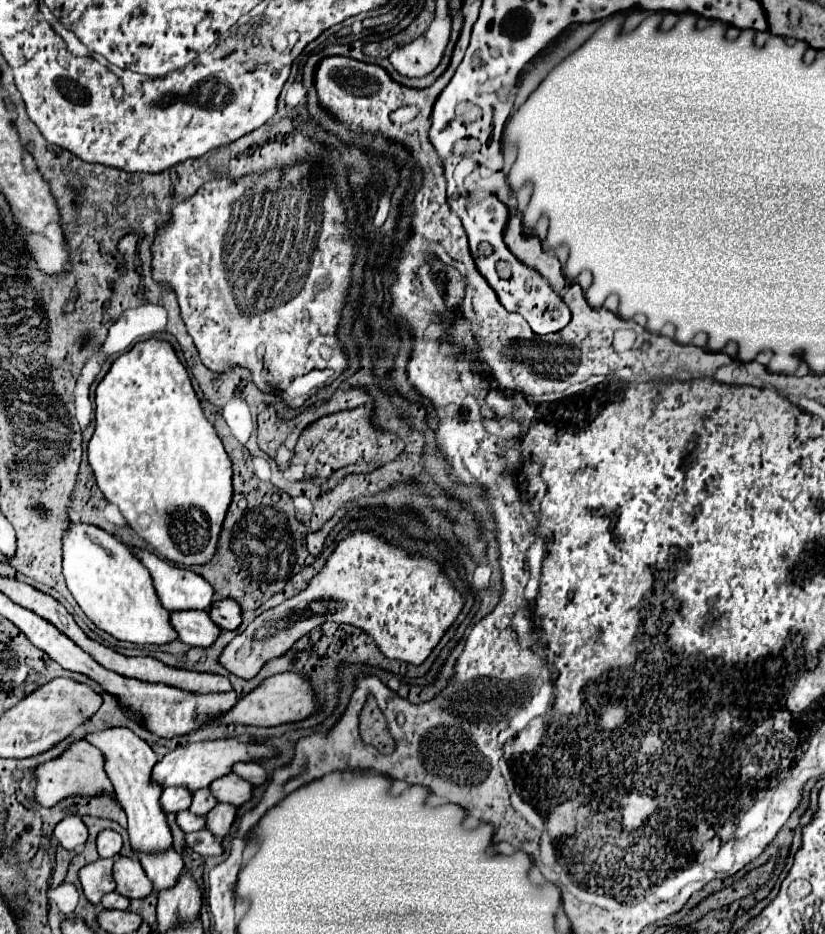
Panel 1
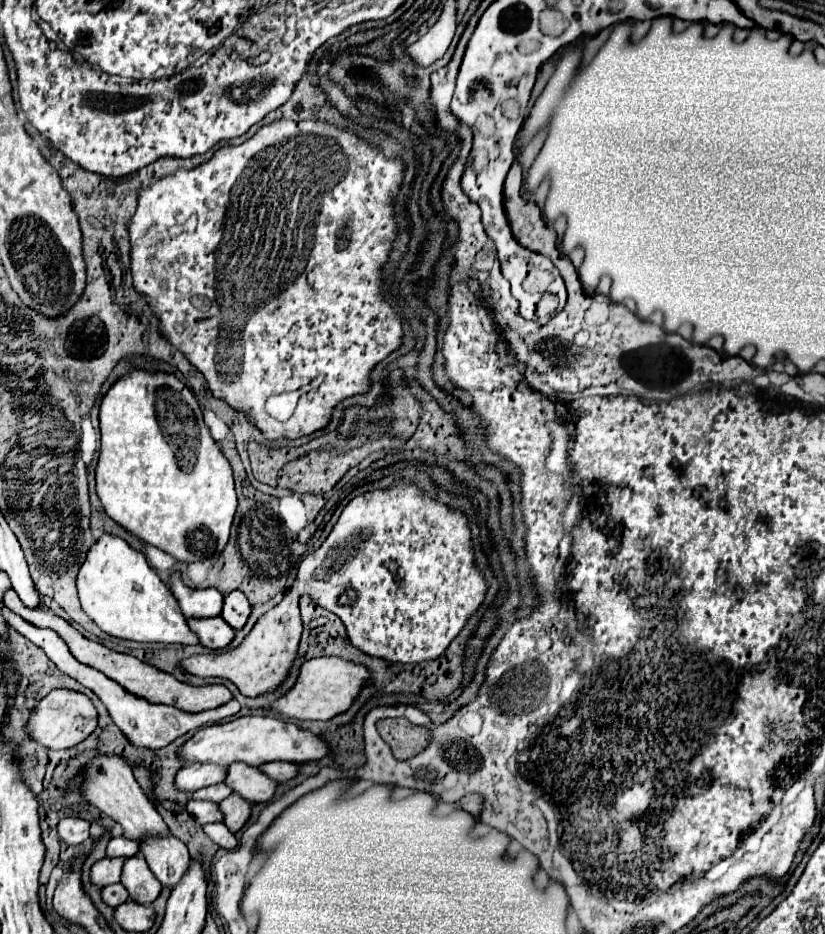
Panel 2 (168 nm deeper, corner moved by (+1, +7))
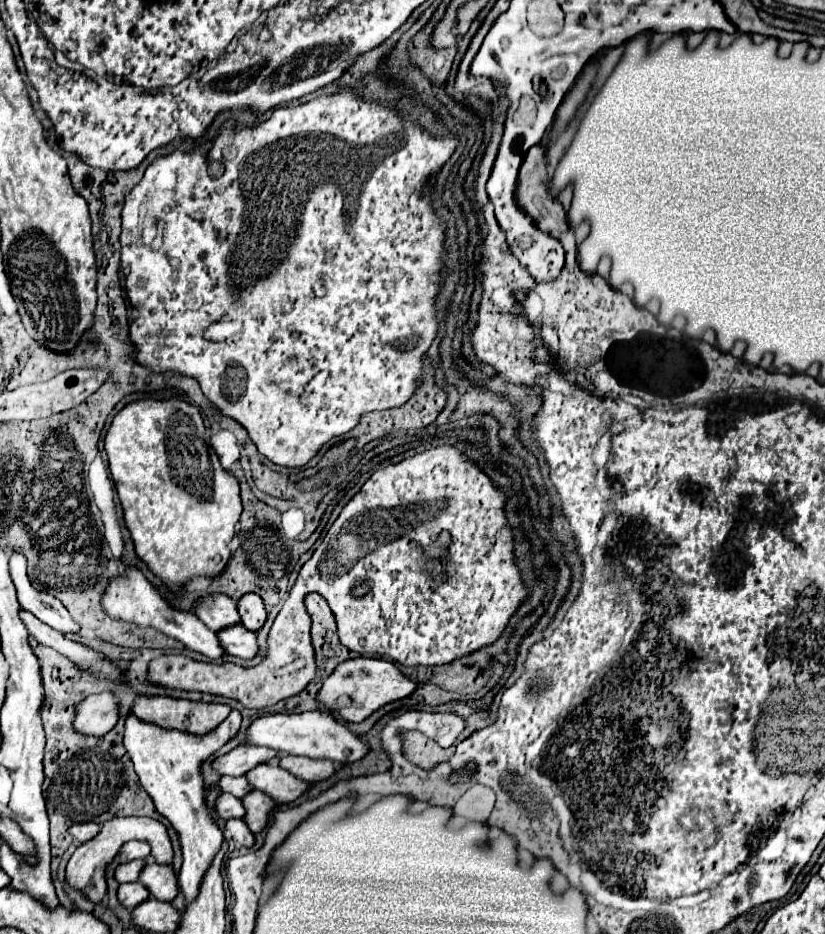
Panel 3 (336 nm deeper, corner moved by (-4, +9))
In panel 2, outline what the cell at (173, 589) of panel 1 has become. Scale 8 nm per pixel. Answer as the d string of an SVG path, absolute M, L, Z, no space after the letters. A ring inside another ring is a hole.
M180 574L172 576L172 594L178 600L186 618L220 616L220 610L224 604L224 596L216 588L192 590L180 580Z

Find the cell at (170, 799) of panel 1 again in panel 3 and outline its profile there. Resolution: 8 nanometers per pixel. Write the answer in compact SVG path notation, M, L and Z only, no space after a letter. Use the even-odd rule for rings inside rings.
M239 746L235 750L231 750L229 754L215 758L211 762L213 772L217 772L219 776L243 776L249 768L263 764L263 762L271 762L277 754L269 752L269 748L249 748L249 746Z

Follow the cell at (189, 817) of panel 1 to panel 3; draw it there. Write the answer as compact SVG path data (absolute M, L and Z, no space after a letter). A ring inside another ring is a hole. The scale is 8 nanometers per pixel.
M221 794L215 800L215 814L221 820L227 820L227 818L243 818L245 808L243 808L243 804L241 804L239 798L235 798L231 794Z

